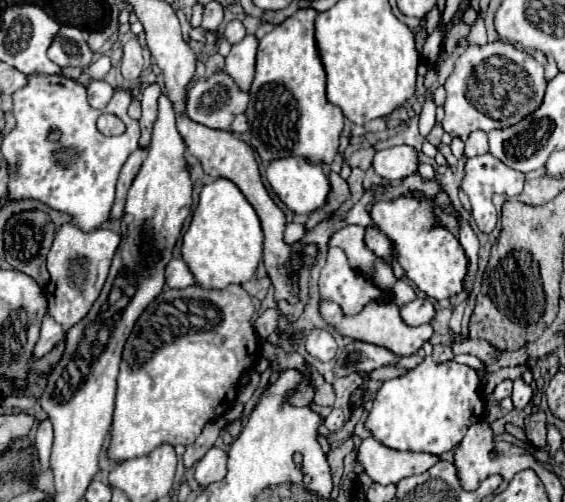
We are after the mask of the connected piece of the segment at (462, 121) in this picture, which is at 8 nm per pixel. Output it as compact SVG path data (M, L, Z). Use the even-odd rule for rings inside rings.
M493 40L485 46L469 46L455 62L453 74L445 82L445 118L443 130L463 142L475 130L491 132L509 128L533 114L545 96L545 68L525 50L517 50L511 42Z

